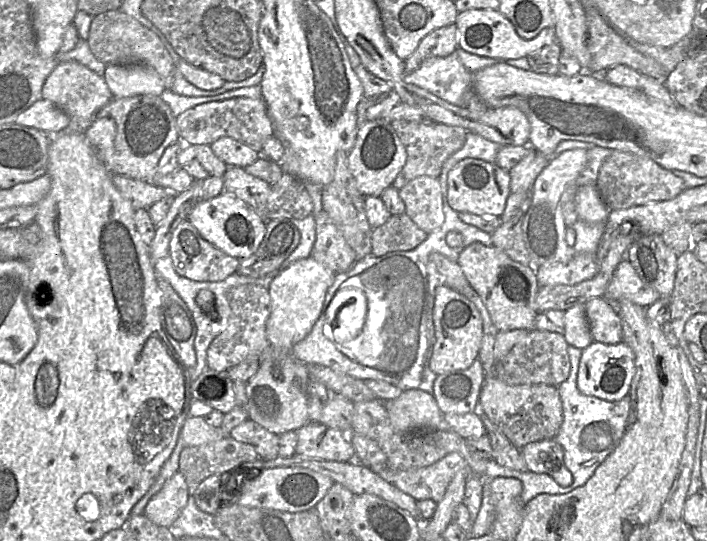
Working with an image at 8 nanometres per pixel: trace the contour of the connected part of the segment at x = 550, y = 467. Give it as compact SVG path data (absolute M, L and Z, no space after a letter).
M555 439L529 443L522 449L527 469L534 473L552 472L564 466L564 449Z

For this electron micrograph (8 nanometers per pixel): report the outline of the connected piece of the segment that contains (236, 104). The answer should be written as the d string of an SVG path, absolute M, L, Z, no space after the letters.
M239 97L222 101L207 102L187 109L176 117L179 140L183 144L211 145L221 137L230 137L242 142L256 152L261 152L266 140L274 136L274 126L262 97Z

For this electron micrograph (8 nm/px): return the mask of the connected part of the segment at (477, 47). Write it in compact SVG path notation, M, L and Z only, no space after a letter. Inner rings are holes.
M470 9L457 14L457 45L466 52L501 61L518 59L556 42L554 27L546 27L530 39L521 38L512 23L498 10Z

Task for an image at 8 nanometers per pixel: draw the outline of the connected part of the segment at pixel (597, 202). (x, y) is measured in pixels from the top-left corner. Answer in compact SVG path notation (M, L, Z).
M595 185L580 186L575 194L574 202L578 219L589 224L606 222L610 209L603 202Z

